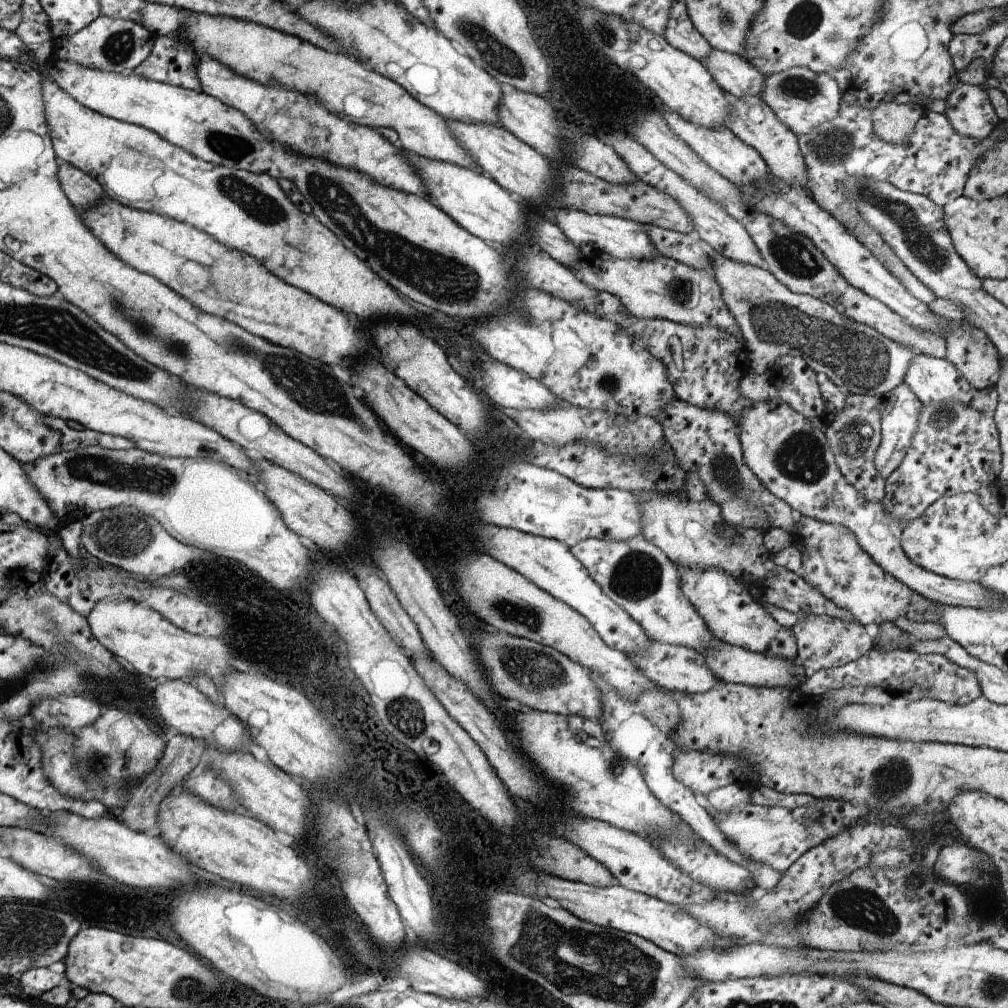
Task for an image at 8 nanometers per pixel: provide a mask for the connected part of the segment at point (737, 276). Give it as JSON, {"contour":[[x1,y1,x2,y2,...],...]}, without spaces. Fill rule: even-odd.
{"contour":[[722,258,712,262,712,270,714,270,712,275,720,284,722,298,741,330,743,344,748,352,748,365,754,373,766,372,767,367,772,366,776,358,788,354,793,357,802,357,815,373,826,374,837,387,847,393,881,398,884,393,888,393,889,390,904,382,908,365,912,357,916,355,910,347,886,338,867,324,844,316,830,303,822,302,810,295,793,293,764,267,752,266,731,258]]}

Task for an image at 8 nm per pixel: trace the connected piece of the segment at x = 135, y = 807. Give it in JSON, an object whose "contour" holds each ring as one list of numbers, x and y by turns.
{"contour":[[172,733,172,739,165,750,165,756,161,763,151,772,151,779,142,780,138,786,132,786,129,792,131,797,127,800,121,817,134,831,150,834,156,828,157,813,165,796,171,792,180,782,196,770,200,758,207,747,207,742,202,737,185,735,184,733]]}

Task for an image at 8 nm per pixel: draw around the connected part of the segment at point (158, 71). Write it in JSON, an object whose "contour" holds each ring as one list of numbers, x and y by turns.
{"contour":[[177,30,154,39,151,53,132,72,154,81,201,91,197,75,200,58,192,44,182,38,182,32]]}

